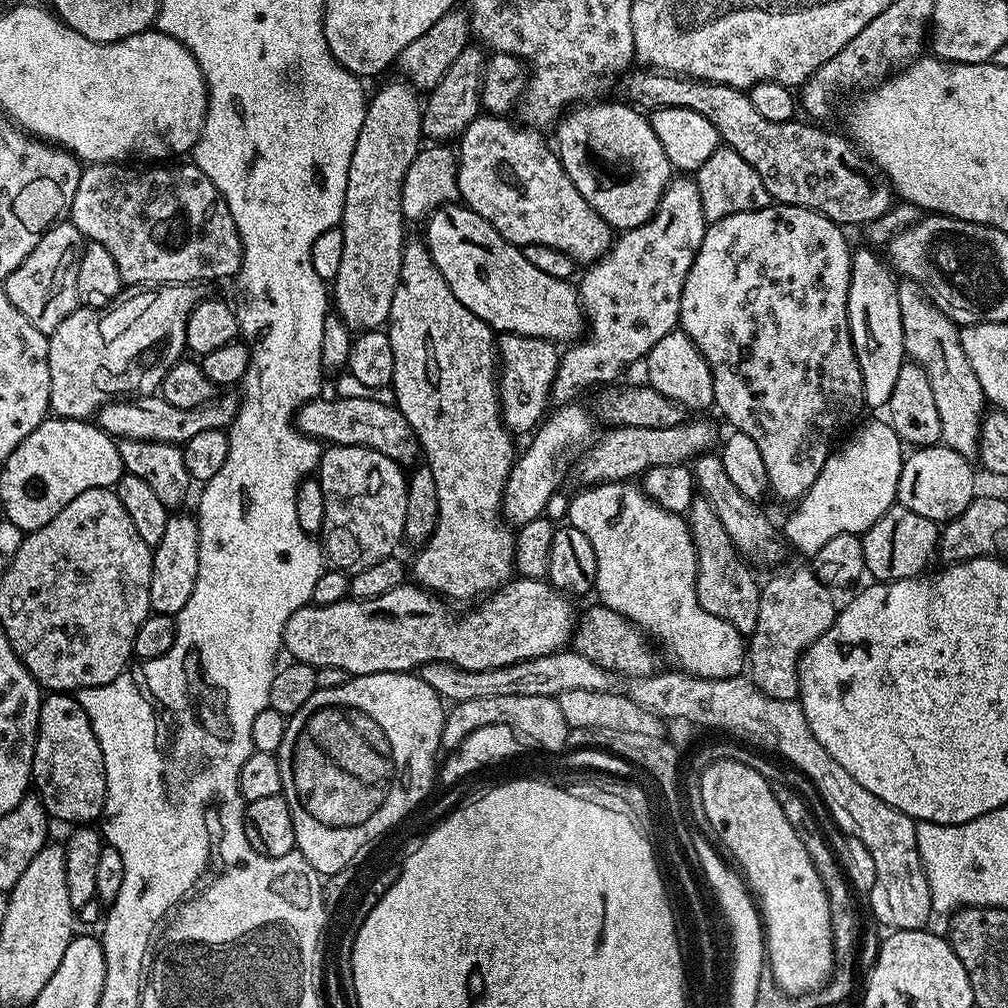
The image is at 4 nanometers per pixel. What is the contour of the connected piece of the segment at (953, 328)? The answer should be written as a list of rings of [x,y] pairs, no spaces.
[[[904,278],[896,285],[898,310],[902,310],[902,338],[905,353],[930,378],[930,391],[938,405],[938,422],[942,422],[940,439],[950,450],[975,461],[980,455],[980,423],[986,415],[986,401],[982,382],[962,350],[960,328],[949,316],[942,314],[927,292],[910,279]]]

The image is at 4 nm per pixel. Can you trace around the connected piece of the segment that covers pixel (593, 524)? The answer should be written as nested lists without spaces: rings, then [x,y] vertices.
[[[614,481],[612,483],[594,484],[583,489],[568,504],[568,520],[567,523],[571,527],[577,528],[582,534],[590,540],[590,544],[594,548],[594,556],[597,559],[597,572],[594,592],[600,595],[599,603],[605,604],[610,610],[614,610],[618,614],[622,614],[630,623],[636,624],[647,634],[653,641],[660,640],[660,644],[664,647],[664,652],[673,660],[675,667],[681,672],[689,672],[692,676],[701,676],[707,680],[717,680],[718,678],[730,678],[731,676],[741,675],[746,668],[746,638],[738,630],[734,630],[734,626],[730,626],[730,622],[726,622],[722,618],[718,618],[714,614],[710,614],[706,610],[702,610],[702,606],[698,602],[698,594],[696,593],[696,540],[694,533],[688,528],[688,521],[681,513],[666,510],[662,505],[656,504],[644,492],[643,487],[636,482]]]

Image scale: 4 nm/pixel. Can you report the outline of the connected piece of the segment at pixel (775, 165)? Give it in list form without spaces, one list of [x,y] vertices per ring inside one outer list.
[[[640,66],[629,71],[622,83],[629,96],[625,97],[641,109],[682,106],[686,110],[698,110],[702,118],[710,118],[721,141],[758,170],[762,186],[766,186],[775,203],[821,212],[841,226],[872,224],[892,208],[894,193],[887,176],[847,135],[827,132],[824,126],[812,122],[799,124],[796,118],[770,122],[770,118],[762,118],[762,114],[754,110],[754,102],[750,102],[747,91],[709,80],[696,80],[693,76],[677,76]]]

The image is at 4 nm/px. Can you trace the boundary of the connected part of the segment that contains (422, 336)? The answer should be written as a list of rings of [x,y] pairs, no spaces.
[[[409,239],[402,249],[402,270],[398,270],[398,286],[394,290],[394,302],[390,302],[390,314],[386,331],[390,338],[390,350],[394,350],[394,374],[392,375],[391,389],[394,393],[394,403],[400,412],[410,422],[414,430],[416,440],[422,449],[423,459],[426,461],[426,467],[434,474],[434,486],[438,490],[438,518],[436,519],[436,529],[432,531],[432,536],[419,549],[416,561],[410,564],[410,572],[414,577],[415,583],[419,587],[443,598],[445,601],[452,600],[472,600],[487,597],[498,588],[503,588],[514,576],[514,561],[516,559],[516,538],[509,521],[504,518],[501,512],[503,502],[504,487],[507,484],[508,475],[510,475],[513,461],[518,456],[518,448],[512,445],[514,440],[513,433],[508,431],[504,425],[504,418],[500,414],[500,390],[498,387],[498,336],[497,333],[478,314],[466,310],[458,298],[454,298],[454,290],[442,278],[442,270],[434,266],[434,258],[430,258],[430,250],[423,239]]]

